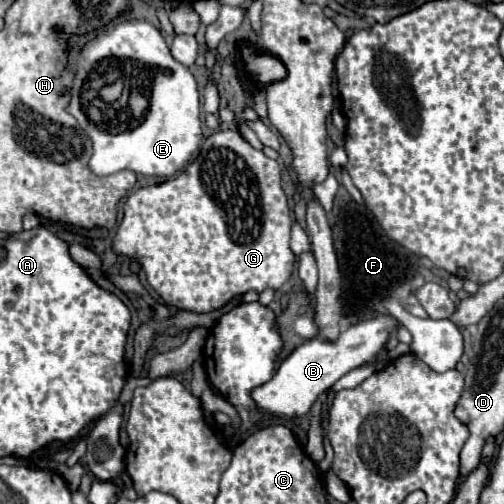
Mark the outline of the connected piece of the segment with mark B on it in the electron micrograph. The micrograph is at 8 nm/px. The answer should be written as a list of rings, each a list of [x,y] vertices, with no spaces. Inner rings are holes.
[[[377,313],[371,319],[363,319],[355,325],[349,325],[343,329],[337,337],[337,341],[325,341],[325,339],[309,339],[301,343],[277,369],[275,377],[267,381],[265,385],[253,389],[253,399],[259,405],[259,409],[265,409],[267,413],[287,415],[287,417],[301,417],[311,411],[313,403],[321,393],[331,389],[335,381],[339,381],[345,373],[373,361],[381,349],[385,349],[391,335],[397,333],[399,321],[391,317],[389,313]]]

